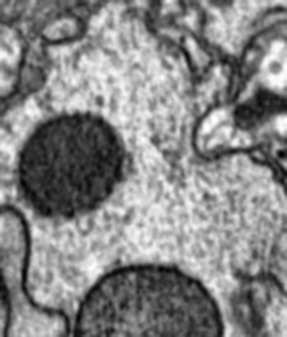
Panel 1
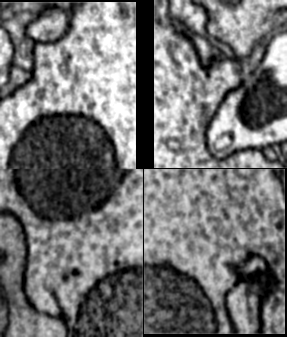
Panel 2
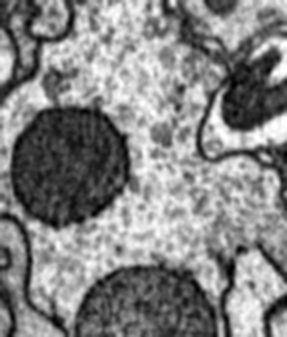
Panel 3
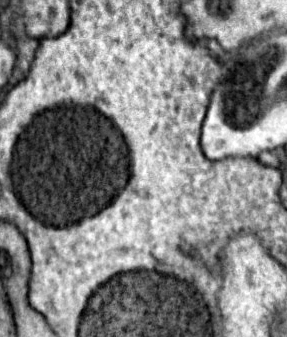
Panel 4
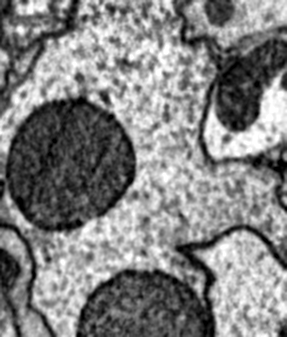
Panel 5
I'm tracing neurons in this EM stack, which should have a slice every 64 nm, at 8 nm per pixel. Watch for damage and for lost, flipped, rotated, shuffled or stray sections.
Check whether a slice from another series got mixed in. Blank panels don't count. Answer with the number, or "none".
none

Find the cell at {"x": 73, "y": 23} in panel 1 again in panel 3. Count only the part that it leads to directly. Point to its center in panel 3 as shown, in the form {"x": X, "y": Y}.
{"x": 52, "y": 20}

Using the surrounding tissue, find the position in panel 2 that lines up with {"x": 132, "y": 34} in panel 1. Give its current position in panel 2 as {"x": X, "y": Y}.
{"x": 124, "y": 35}

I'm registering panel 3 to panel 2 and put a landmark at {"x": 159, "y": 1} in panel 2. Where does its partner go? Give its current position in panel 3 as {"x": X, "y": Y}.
{"x": 149, "y": 2}

